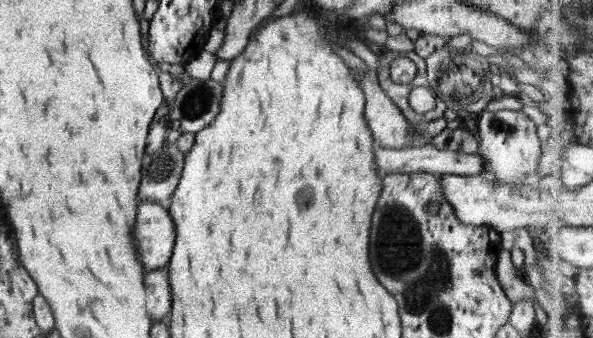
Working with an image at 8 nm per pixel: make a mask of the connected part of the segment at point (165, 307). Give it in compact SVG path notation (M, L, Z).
M167 265L160 270L151 270L144 275L147 290L146 306L151 322L168 318L171 311L172 293L167 275Z

